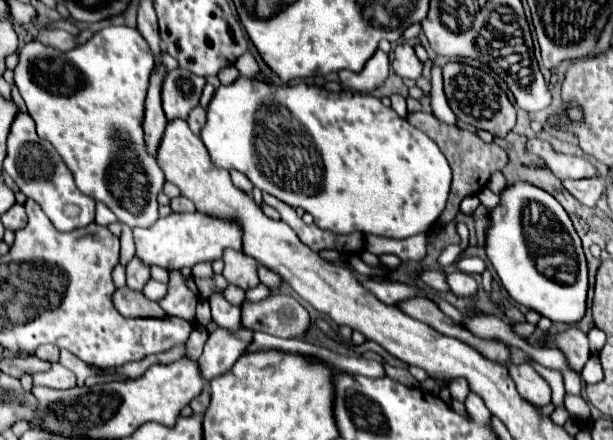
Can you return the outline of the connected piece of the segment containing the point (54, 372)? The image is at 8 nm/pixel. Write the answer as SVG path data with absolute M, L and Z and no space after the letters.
M58 362L52 364L48 372L34 374L34 386L50 386L50 388L74 388L76 376L68 368L60 366Z

